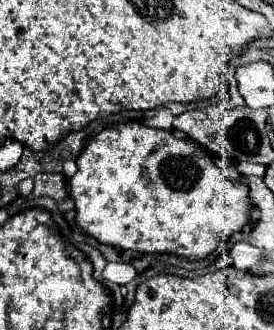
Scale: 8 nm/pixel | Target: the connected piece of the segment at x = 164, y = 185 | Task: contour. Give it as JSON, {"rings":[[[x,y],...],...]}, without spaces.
{"rings":[[[129,121],[129,123],[121,123],[117,127],[109,127],[103,129],[99,135],[95,135],[87,147],[83,149],[83,153],[77,157],[77,173],[69,179],[69,197],[75,203],[75,221],[77,225],[91,237],[95,237],[99,243],[105,245],[113,245],[119,249],[131,249],[137,253],[173,253],[173,255],[181,255],[187,259],[203,259],[207,257],[211,251],[215,251],[219,247],[221,241],[229,239],[235,231],[241,231],[247,221],[249,221],[249,209],[251,209],[251,201],[249,201],[249,187],[245,187],[245,181],[241,177],[241,185],[233,179],[229,179],[223,169],[219,165],[213,163],[211,155],[207,149],[203,149],[201,145],[189,141],[189,139],[175,139],[171,131],[163,131],[163,129],[155,129],[155,127],[147,127],[143,123],[137,121]]]}

